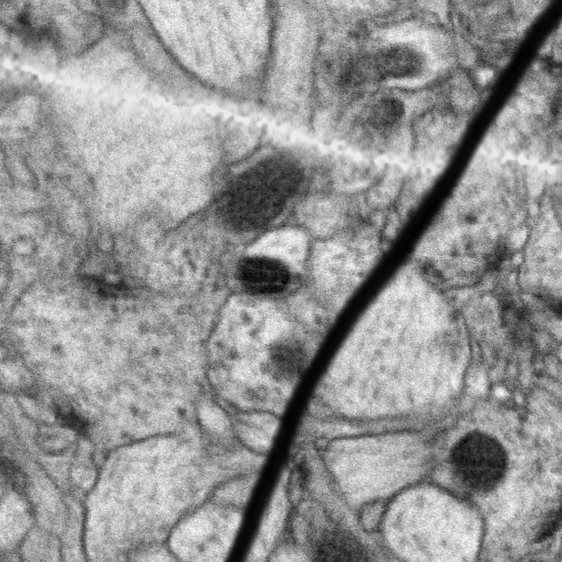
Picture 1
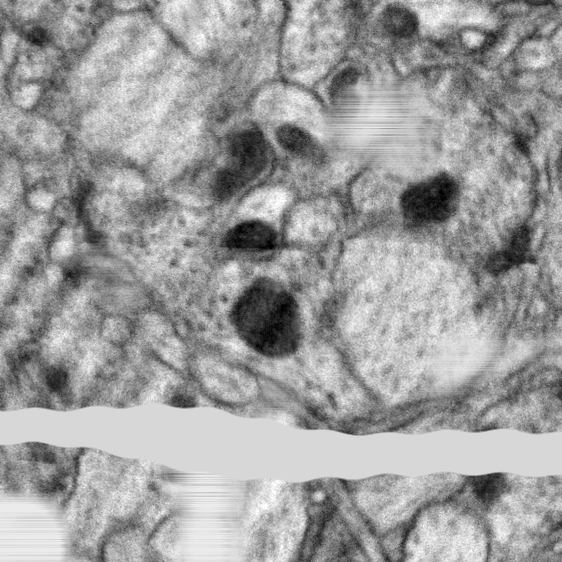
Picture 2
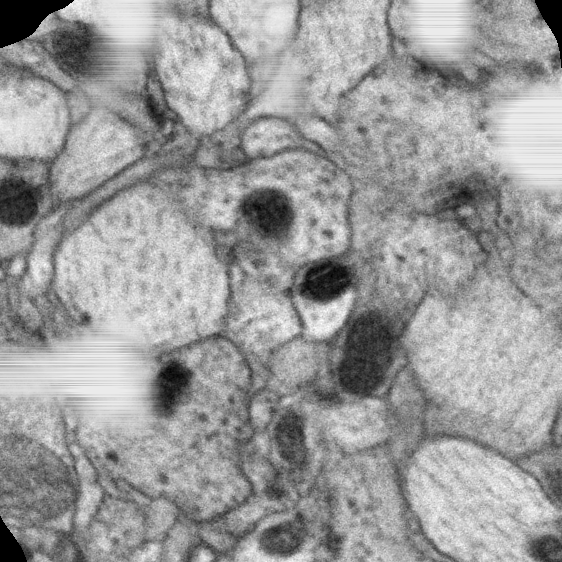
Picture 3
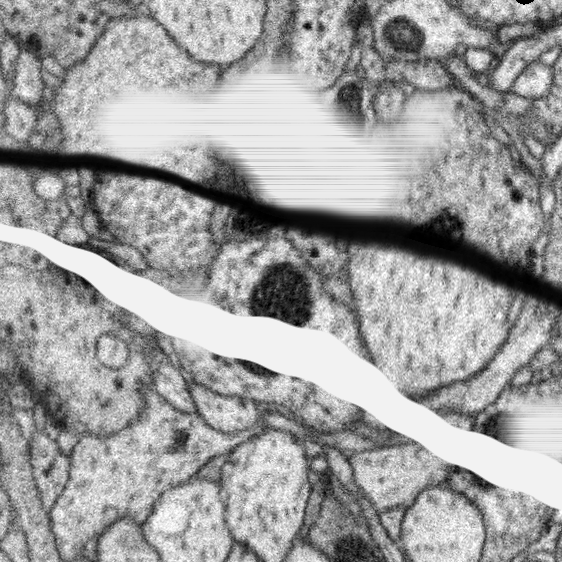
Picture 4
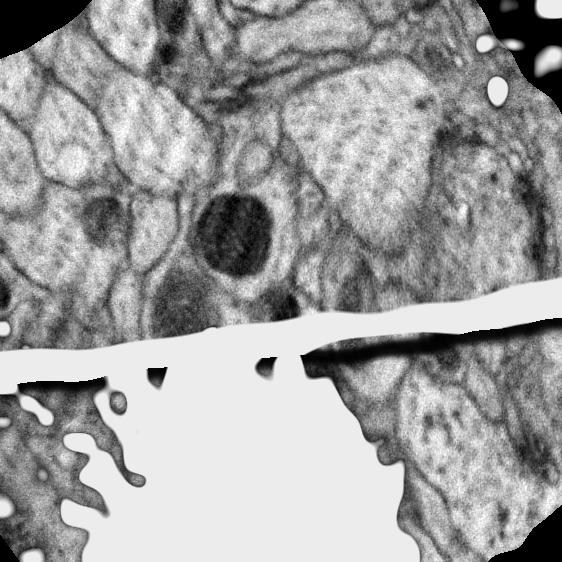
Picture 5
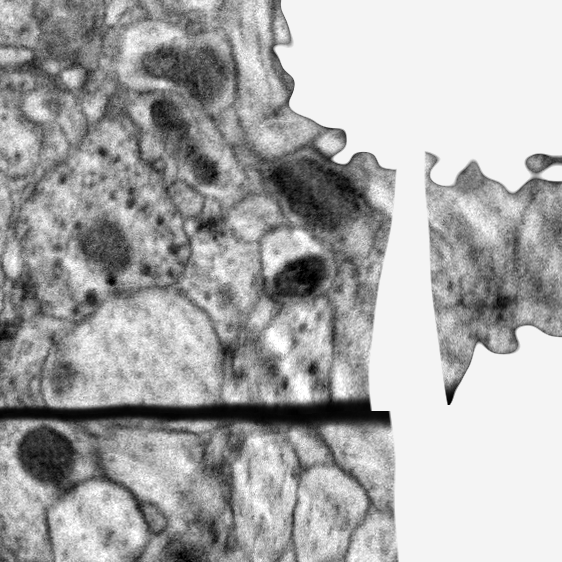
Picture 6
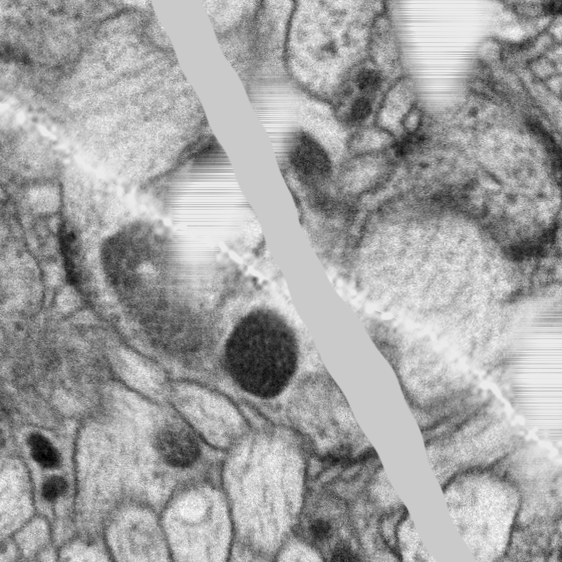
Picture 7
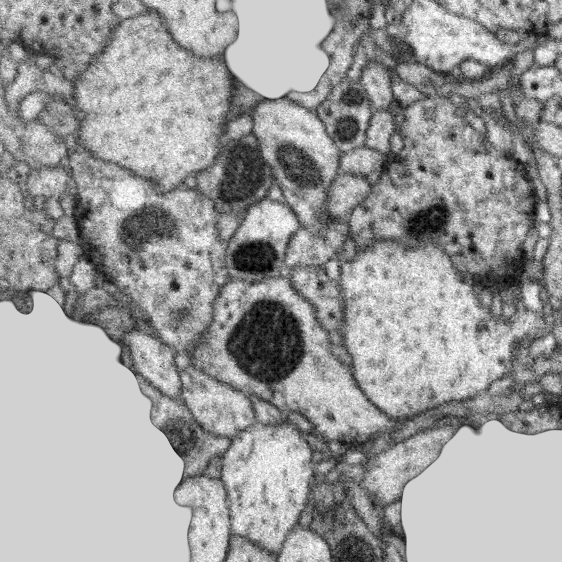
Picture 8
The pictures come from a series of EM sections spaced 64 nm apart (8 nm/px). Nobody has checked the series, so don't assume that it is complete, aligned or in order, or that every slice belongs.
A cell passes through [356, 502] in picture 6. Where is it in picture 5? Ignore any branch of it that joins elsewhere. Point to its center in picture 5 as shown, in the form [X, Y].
[74, 145]

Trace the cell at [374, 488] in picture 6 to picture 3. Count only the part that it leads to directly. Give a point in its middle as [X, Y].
[339, 37]

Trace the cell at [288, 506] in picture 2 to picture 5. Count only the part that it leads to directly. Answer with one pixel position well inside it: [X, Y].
[159, 141]

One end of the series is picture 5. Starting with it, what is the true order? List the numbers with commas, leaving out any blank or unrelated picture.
5, 7, 8, 2, 4, 3, 1, 6

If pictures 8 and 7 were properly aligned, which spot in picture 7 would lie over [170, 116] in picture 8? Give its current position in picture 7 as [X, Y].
[138, 119]

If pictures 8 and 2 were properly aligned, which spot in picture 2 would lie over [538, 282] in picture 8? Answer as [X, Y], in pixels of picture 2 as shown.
[539, 260]

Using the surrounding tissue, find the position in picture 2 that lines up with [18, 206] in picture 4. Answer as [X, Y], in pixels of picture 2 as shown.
[11, 216]

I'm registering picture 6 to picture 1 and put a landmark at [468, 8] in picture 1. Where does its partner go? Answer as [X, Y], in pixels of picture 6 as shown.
[85, 10]

